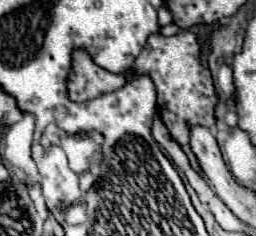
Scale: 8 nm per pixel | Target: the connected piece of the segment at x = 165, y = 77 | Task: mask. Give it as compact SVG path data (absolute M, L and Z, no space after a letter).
M180 32L176 36L162 36L152 34L136 58L134 72L148 74L158 90L158 114L168 126L172 138L184 148L190 158L190 164L200 172L196 158L188 148L188 124L200 124L206 128L214 126L214 106L216 106L216 92L212 86L210 70L200 64L200 44L192 32Z

